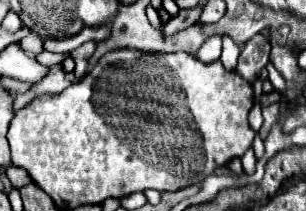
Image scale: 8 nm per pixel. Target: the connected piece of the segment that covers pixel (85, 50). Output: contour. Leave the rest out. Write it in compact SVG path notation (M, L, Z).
M86 41L86 43L80 45L76 51L70 53L70 57L76 61L76 71L86 71L88 59L92 57L94 49L96 49L96 43L94 43L94 41Z

